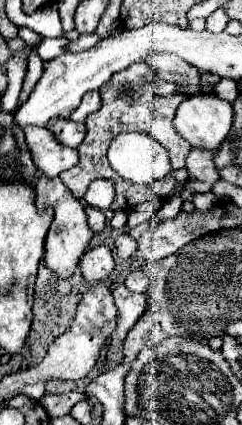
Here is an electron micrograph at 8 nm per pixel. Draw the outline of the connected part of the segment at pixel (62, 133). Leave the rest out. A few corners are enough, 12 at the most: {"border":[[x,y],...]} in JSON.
{"border":[[52,119],[58,143],[78,147],[86,135],[86,125],[72,119]]}

